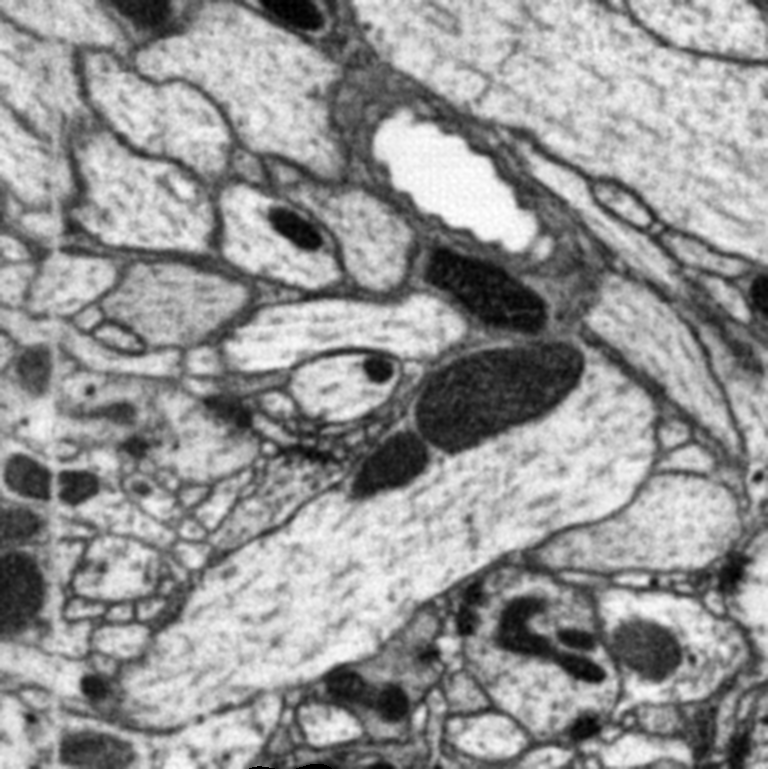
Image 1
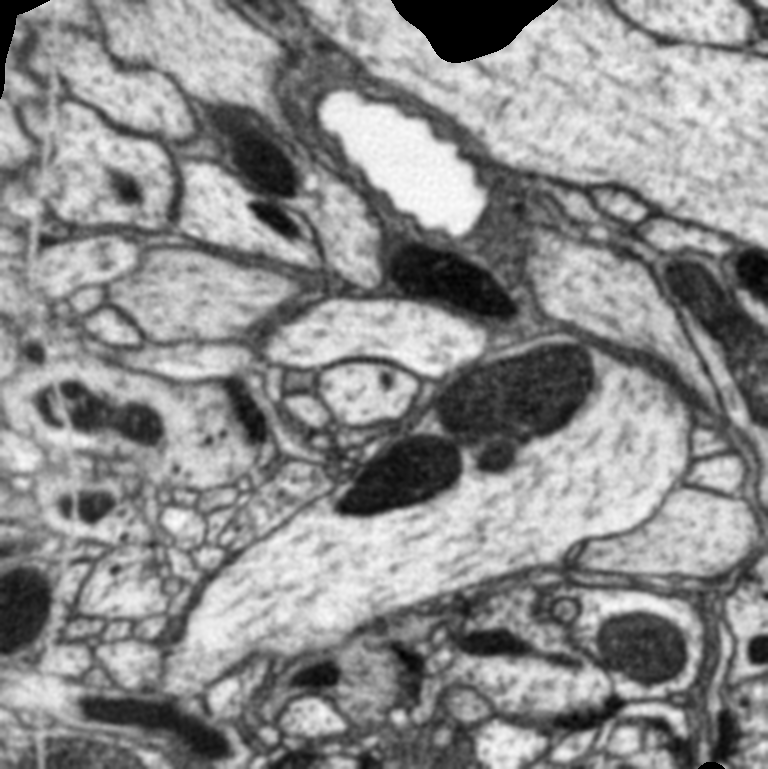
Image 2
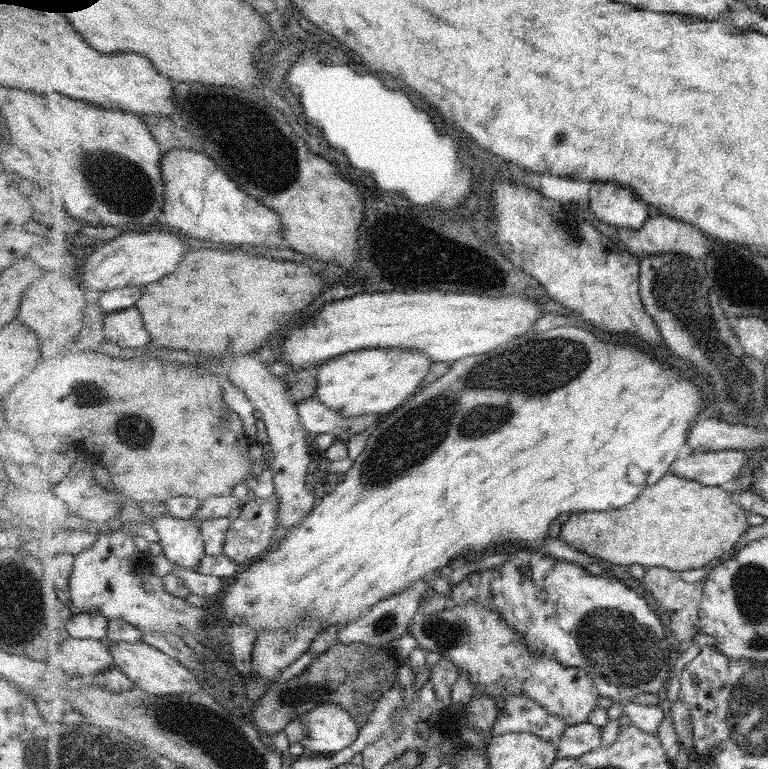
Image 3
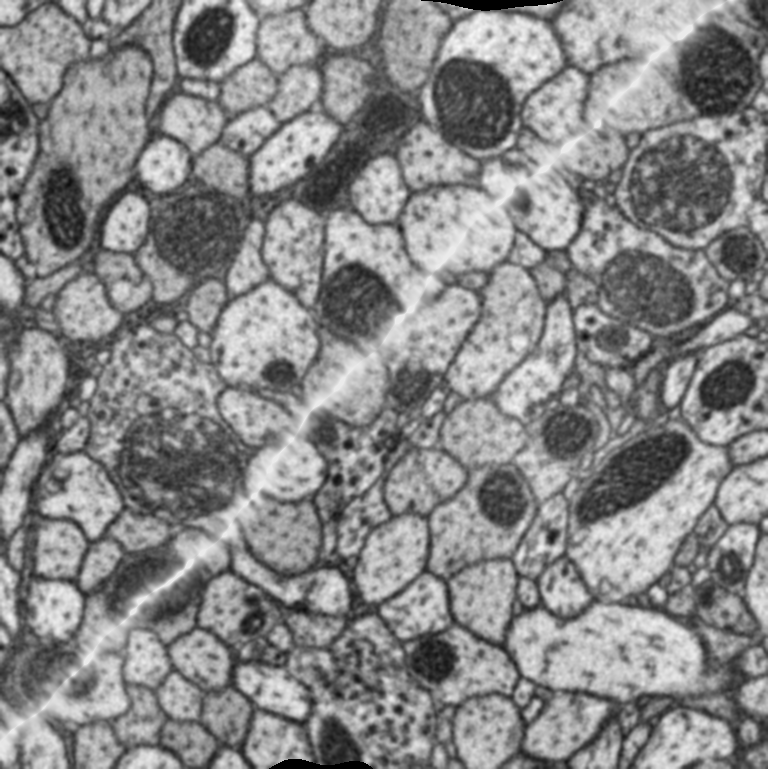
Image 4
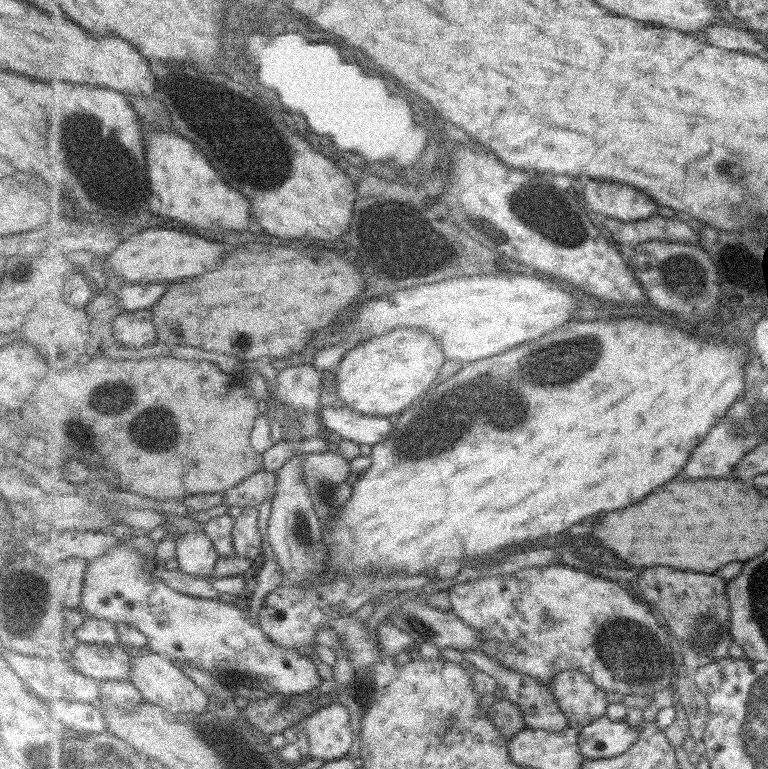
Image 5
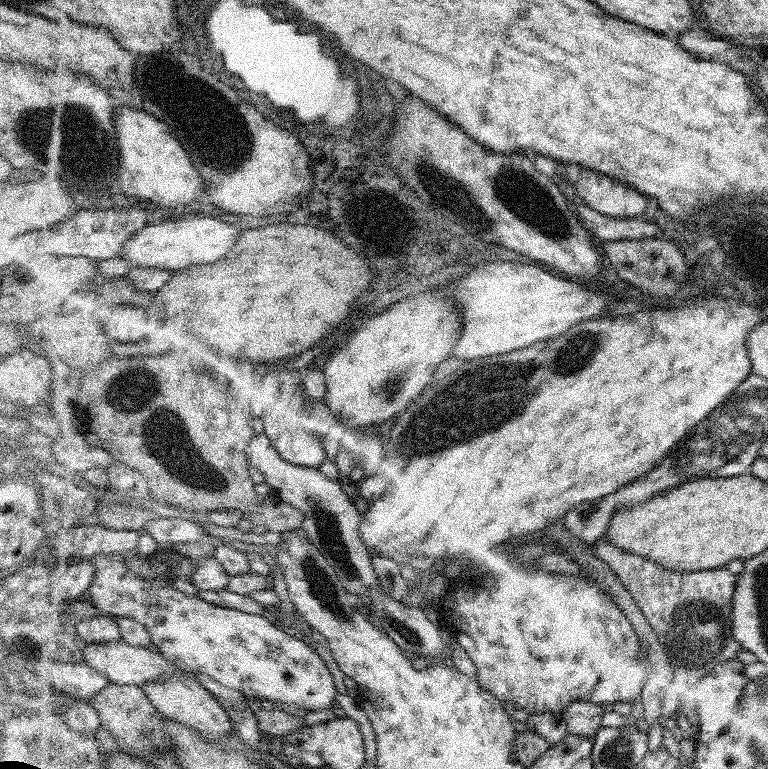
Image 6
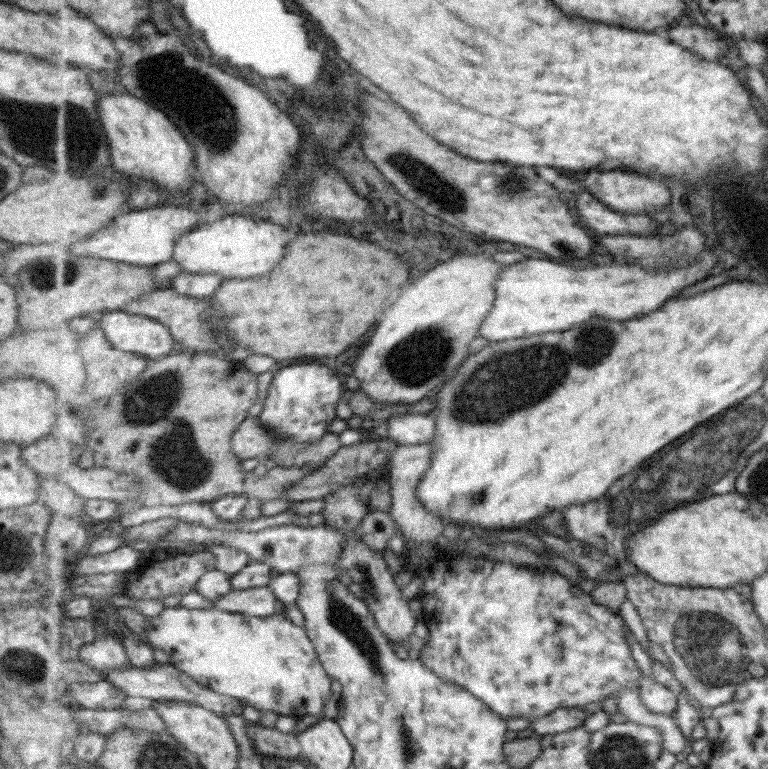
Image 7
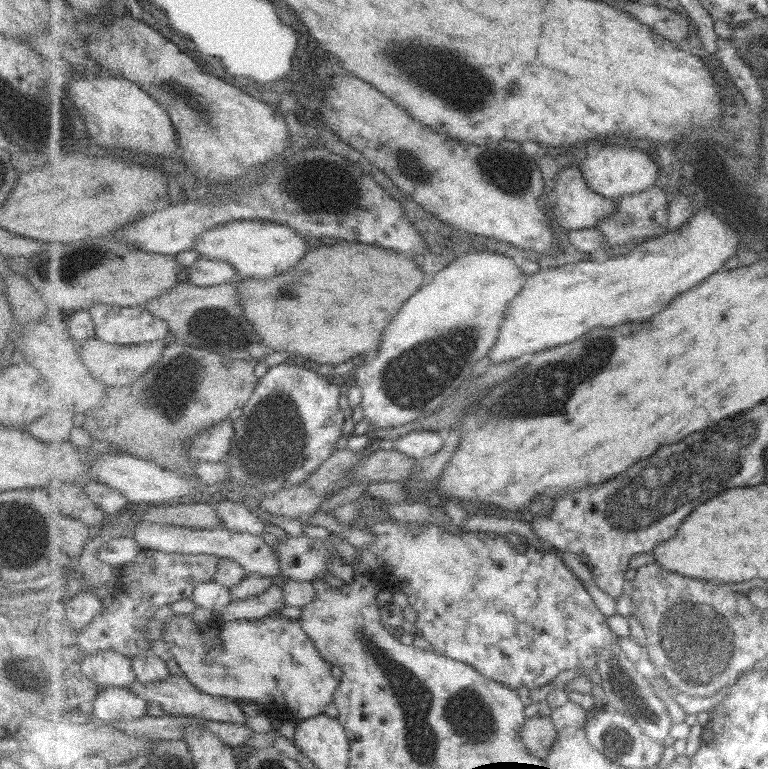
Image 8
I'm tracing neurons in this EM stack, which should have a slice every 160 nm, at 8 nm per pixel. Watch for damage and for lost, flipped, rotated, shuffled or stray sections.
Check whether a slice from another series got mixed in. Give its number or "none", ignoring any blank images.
4

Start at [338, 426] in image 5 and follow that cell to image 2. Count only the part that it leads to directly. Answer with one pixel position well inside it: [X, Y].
[308, 407]

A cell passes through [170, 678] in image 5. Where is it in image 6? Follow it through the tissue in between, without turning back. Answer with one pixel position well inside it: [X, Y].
[180, 698]

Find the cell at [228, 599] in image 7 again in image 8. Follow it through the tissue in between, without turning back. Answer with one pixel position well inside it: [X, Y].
[254, 608]

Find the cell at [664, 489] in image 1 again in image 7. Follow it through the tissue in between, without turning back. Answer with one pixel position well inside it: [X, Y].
[718, 544]

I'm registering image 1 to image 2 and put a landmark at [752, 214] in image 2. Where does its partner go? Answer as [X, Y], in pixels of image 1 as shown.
[754, 226]

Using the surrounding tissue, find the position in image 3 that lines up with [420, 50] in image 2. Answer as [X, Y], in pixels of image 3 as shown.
[412, 36]

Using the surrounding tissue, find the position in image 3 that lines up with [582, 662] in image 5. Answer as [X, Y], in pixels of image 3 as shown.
[569, 660]

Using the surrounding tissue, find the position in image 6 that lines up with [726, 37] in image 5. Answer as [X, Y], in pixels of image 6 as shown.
[724, 52]

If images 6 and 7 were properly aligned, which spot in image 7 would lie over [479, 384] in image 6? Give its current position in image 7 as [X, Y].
[495, 365]

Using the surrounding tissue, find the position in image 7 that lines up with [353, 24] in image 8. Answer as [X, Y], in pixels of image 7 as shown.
[341, 13]

